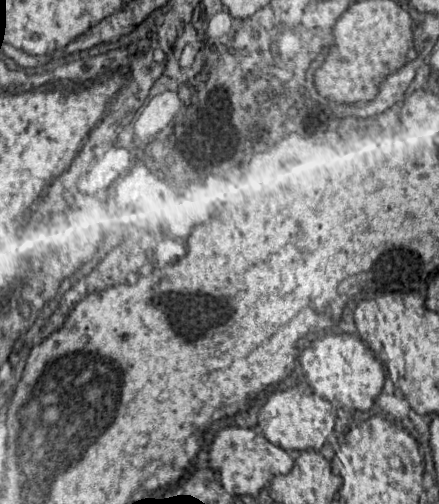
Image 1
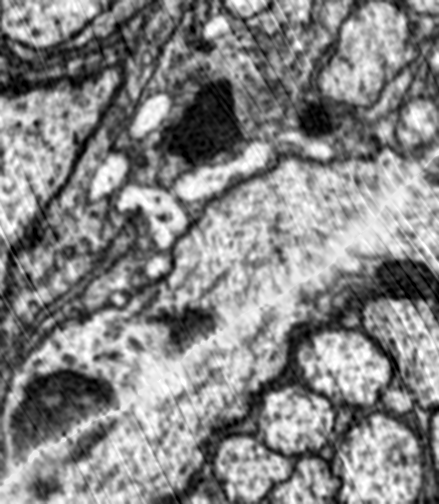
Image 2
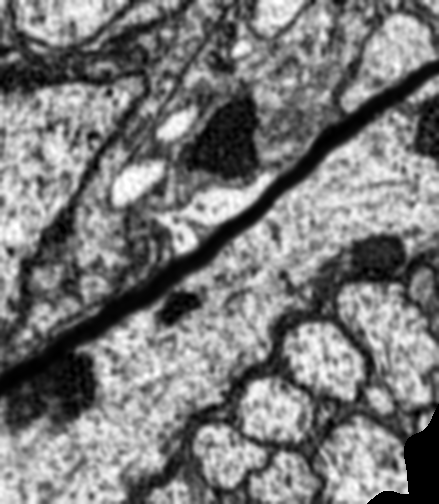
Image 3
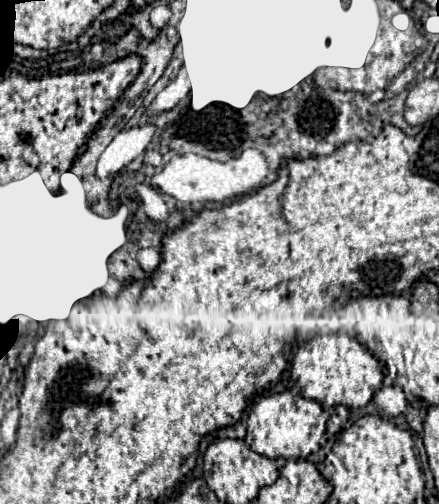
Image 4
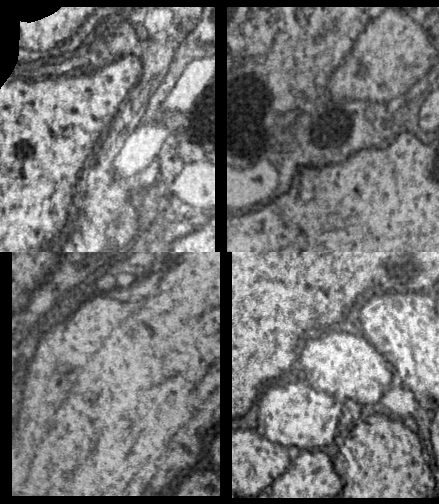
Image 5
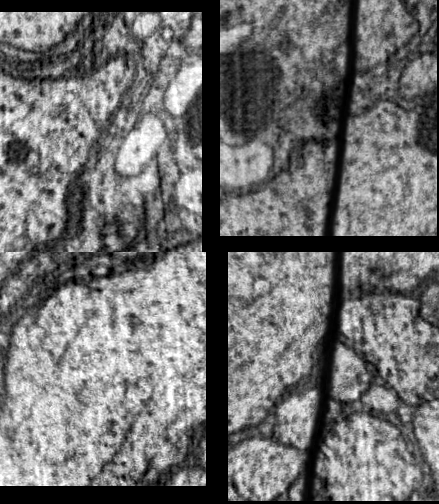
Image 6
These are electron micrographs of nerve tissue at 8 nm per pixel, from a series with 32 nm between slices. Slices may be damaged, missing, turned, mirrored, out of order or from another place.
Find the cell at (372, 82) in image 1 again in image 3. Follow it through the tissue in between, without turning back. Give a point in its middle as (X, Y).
(398, 59)

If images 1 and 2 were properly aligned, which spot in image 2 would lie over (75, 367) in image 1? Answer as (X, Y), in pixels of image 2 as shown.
(61, 383)

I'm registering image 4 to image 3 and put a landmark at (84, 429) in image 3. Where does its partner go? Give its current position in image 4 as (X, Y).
(106, 451)

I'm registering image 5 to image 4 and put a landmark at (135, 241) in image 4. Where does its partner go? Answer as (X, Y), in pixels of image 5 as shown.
(145, 249)

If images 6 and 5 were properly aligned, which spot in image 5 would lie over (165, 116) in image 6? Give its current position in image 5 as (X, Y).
(174, 109)

